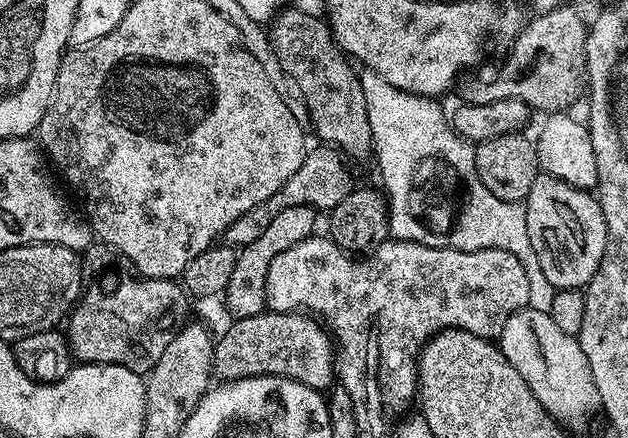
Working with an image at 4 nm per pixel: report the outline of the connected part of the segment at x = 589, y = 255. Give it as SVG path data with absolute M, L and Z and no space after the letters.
M539 172L532 183L532 191L528 191L524 202L527 211L528 236L536 256L540 259L541 270L554 290L582 289L590 284L592 275L600 267L600 259L606 246L606 224L604 211L600 207L597 196L585 189L577 189L562 182L559 178L545 172Z

